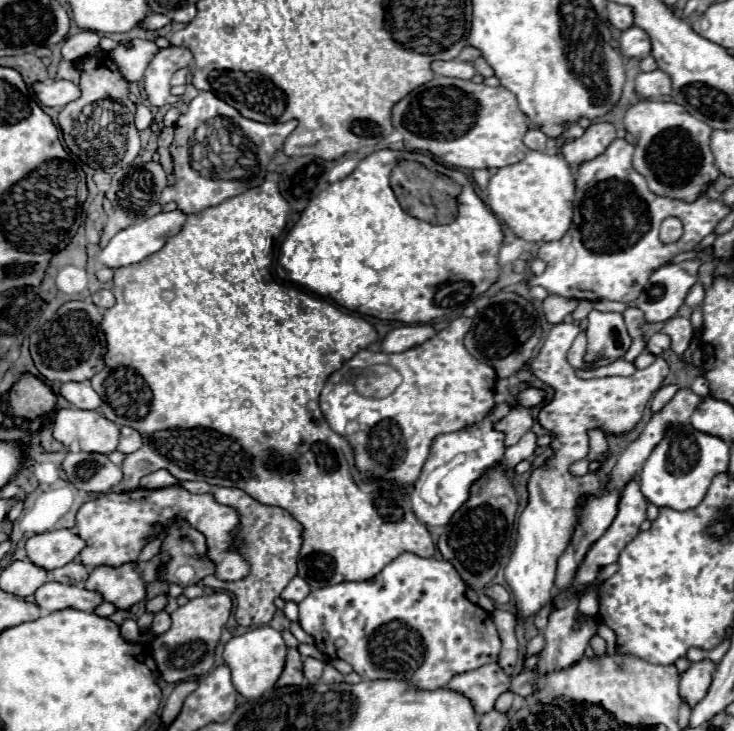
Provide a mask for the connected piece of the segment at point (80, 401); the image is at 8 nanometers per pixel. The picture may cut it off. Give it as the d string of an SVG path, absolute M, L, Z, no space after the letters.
M89 382L61 384L61 396L67 398L75 408L81 408L81 410L99 410L99 406L101 406L101 398L91 388Z

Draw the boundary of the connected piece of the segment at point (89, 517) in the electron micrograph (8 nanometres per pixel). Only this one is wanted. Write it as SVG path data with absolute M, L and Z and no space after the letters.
M179 486L147 490L137 488L123 494L101 494L95 500L85 502L77 512L77 534L87 542L79 554L85 566L123 566L135 564L141 550L155 538L165 538L167 528L177 522L187 520L189 526L197 528L207 538L207 558L215 564L215 578L225 582L243 580L249 574L249 562L243 558L237 546L233 546L235 532L241 526L239 512L231 506L219 504L213 494L191 494Z

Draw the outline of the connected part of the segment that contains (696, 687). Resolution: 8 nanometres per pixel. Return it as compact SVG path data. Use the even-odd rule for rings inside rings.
M699 660L699 662L691 662L691 666L681 674L681 696L687 704L695 706L705 698L715 668L717 668L715 662Z

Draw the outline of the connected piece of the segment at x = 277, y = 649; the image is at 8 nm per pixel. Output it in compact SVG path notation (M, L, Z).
M259 626L259 628L247 630L241 636L233 636L223 650L223 658L231 668L231 678L237 692L249 700L259 698L265 690L273 688L273 684L283 672L285 654L287 654L287 648L285 648L283 636L271 626Z

